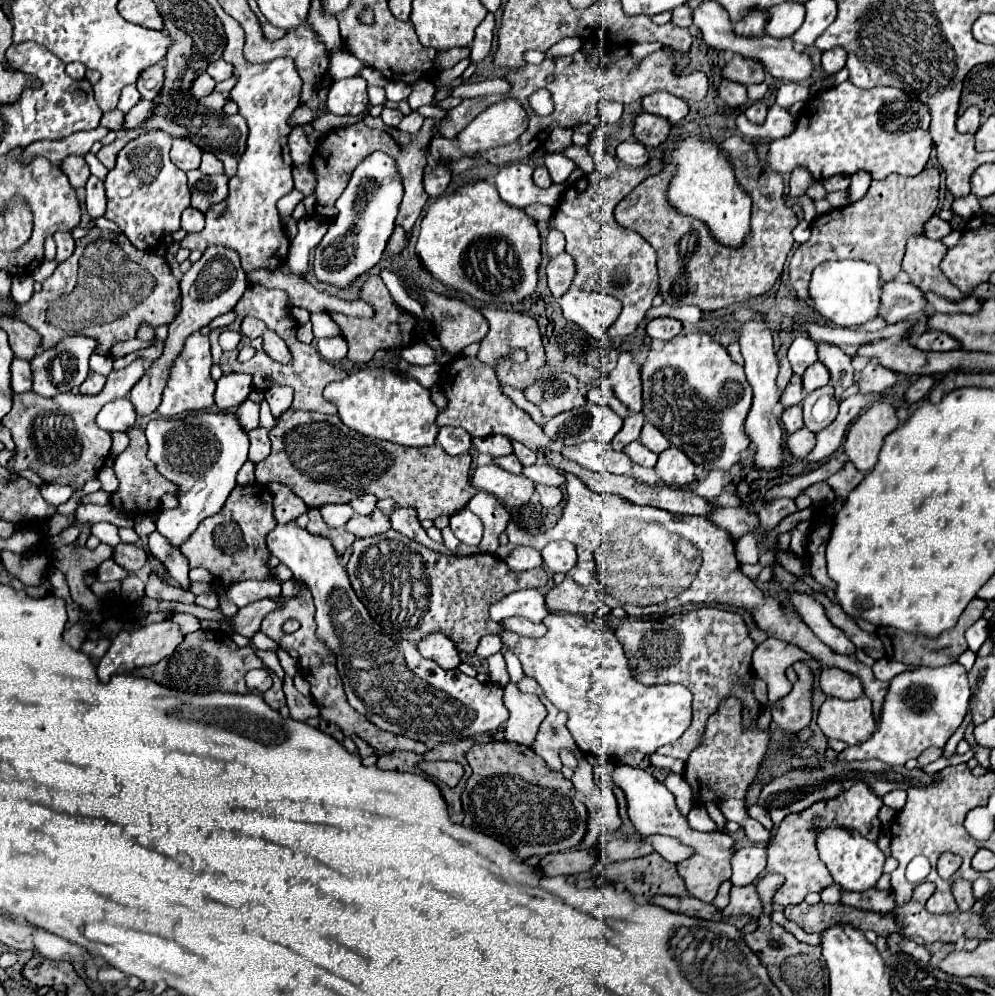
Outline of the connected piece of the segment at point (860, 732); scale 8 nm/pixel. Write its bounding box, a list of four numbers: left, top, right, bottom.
[818,696,876,746]

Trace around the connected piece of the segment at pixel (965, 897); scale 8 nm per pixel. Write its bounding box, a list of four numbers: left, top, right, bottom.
[952,880,976,912]

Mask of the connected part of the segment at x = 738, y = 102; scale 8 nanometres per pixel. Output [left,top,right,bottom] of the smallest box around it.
[718,80,748,106]

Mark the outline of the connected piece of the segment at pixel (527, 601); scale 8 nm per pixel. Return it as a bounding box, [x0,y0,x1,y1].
[490,588,548,622]

